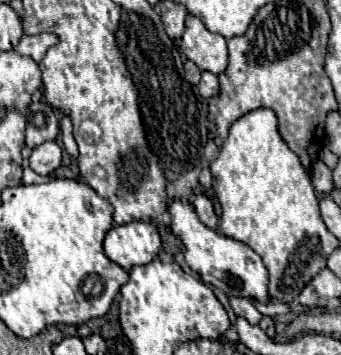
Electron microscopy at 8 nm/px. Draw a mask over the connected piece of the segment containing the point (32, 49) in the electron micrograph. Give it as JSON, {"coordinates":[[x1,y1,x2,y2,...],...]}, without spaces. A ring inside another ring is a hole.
{"coordinates":[[46,31,40,35,22,35,22,39,16,45,16,51,18,51,18,55,40,61,42,55,48,51,48,47,52,47,56,43,58,43,58,35,52,31]]}

